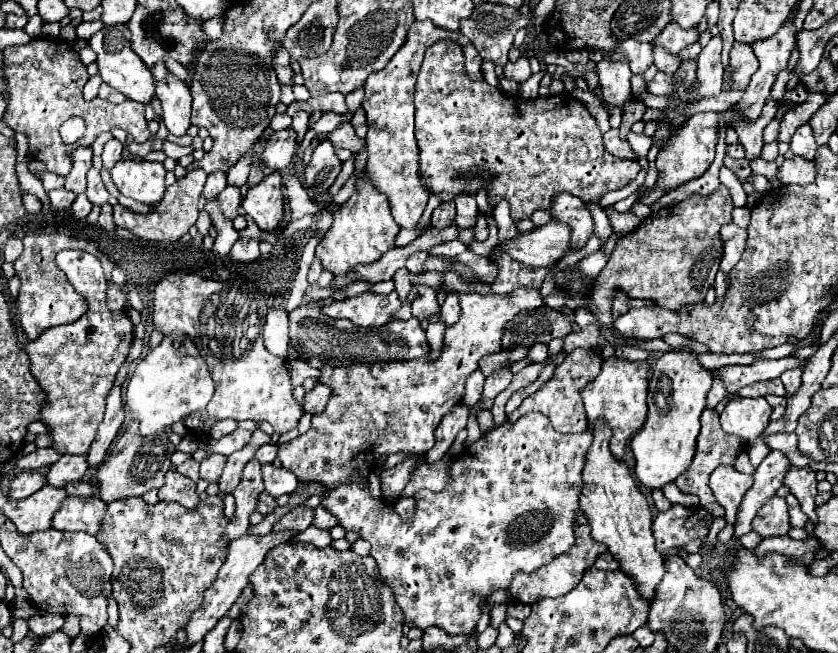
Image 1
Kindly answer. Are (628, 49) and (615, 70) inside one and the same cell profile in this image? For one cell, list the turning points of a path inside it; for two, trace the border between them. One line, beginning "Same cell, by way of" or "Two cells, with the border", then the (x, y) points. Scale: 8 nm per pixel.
Two cells, with the border (608, 57), (609, 60), (614, 61), (627, 60), (627, 62), (629, 63), (629, 68), (632, 70), (633, 74)

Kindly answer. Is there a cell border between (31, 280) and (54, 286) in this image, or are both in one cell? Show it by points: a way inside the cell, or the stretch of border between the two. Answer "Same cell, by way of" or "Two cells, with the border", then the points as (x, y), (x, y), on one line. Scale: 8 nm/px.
Same cell, by way of (43, 281)

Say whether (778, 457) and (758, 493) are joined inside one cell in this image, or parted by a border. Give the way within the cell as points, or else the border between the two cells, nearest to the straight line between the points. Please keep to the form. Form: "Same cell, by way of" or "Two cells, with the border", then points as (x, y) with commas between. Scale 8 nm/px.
Same cell, by way of (776, 467)

